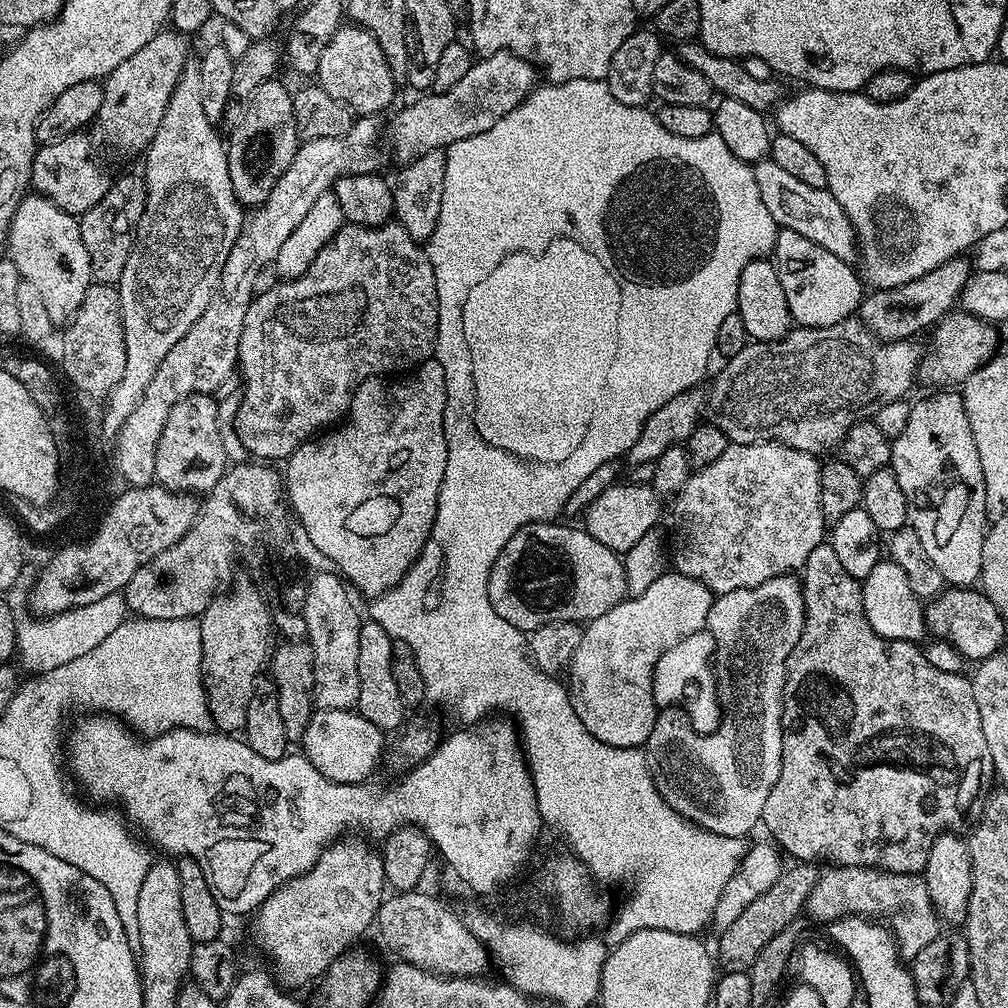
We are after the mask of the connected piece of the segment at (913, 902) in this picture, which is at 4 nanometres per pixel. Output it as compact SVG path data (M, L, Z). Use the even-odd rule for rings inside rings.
M828 866L823 869L822 875L817 879L814 890L808 898L806 905L807 915L812 915L816 920L823 922L835 922L844 916L867 916L869 918L884 918L880 916L892 916L890 931L896 938L900 949L900 959L910 962L921 952L929 942L942 935L942 921L936 908L930 902L930 894L926 890L926 882L923 875L905 874L902 872L884 872L878 868L859 868L858 866Z

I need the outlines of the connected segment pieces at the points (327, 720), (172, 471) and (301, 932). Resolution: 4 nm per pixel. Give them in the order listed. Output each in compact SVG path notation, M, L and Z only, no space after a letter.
M316 708L310 718L310 726L306 726L306 734L302 741L302 754L312 763L314 770L322 774L330 782L339 784L362 784L380 764L380 755L384 752L385 733L380 731L374 722L370 722L359 711L326 710Z
M197 394L194 396L186 396L172 407L170 414L166 418L166 422L162 426L162 438L158 438L158 454L154 462L154 470L156 471L155 483L164 488L168 488L176 493L191 494L207 494L211 488L222 478L222 474L226 471L226 463L224 464L224 440L220 437L220 412L216 409L217 401L208 394Z
M364 838L333 840L328 847L320 851L320 857L314 862L314 866L310 866L310 870L306 870L301 876L296 876L292 880L287 880L281 888L273 890L270 898L263 900L251 917L252 936L256 939L257 946L272 959L277 972L275 975L281 981L284 979L285 985L308 984L311 980L316 982L323 977L336 959L355 945L352 943L368 927L370 929L373 927L379 914L380 904L385 897L386 883L381 853Z

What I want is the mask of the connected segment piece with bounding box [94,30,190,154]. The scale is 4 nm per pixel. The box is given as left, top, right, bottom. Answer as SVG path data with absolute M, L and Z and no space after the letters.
M161 30L157 36L150 38L150 42L146 42L146 46L142 46L135 54L130 54L130 58L126 58L126 62L122 62L122 66L114 66L114 70L103 81L104 93L102 94L102 110L96 115L94 121L95 127L100 127L100 132L104 136L108 136L108 140L116 148L121 148L124 152L136 151L137 154L143 154L148 151L148 147L154 142L154 134L158 134L158 126L162 126L162 114L166 114L166 106L170 102L170 94L174 94L174 86L180 80L180 75L184 73L185 64L189 63L190 56L184 49L185 37L175 30Z

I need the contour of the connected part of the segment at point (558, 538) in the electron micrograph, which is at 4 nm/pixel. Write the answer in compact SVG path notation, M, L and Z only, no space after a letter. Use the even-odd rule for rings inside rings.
M541 522L527 524L520 528L506 542L502 554L488 571L488 597L490 606L498 610L501 618L506 618L510 626L519 632L531 634L538 626L546 626L554 622L568 620L571 624L580 624L606 614L606 610L614 610L628 595L629 569L622 559L621 553L610 550L610 546L602 546L598 538L585 532L583 527L571 528L561 522Z

